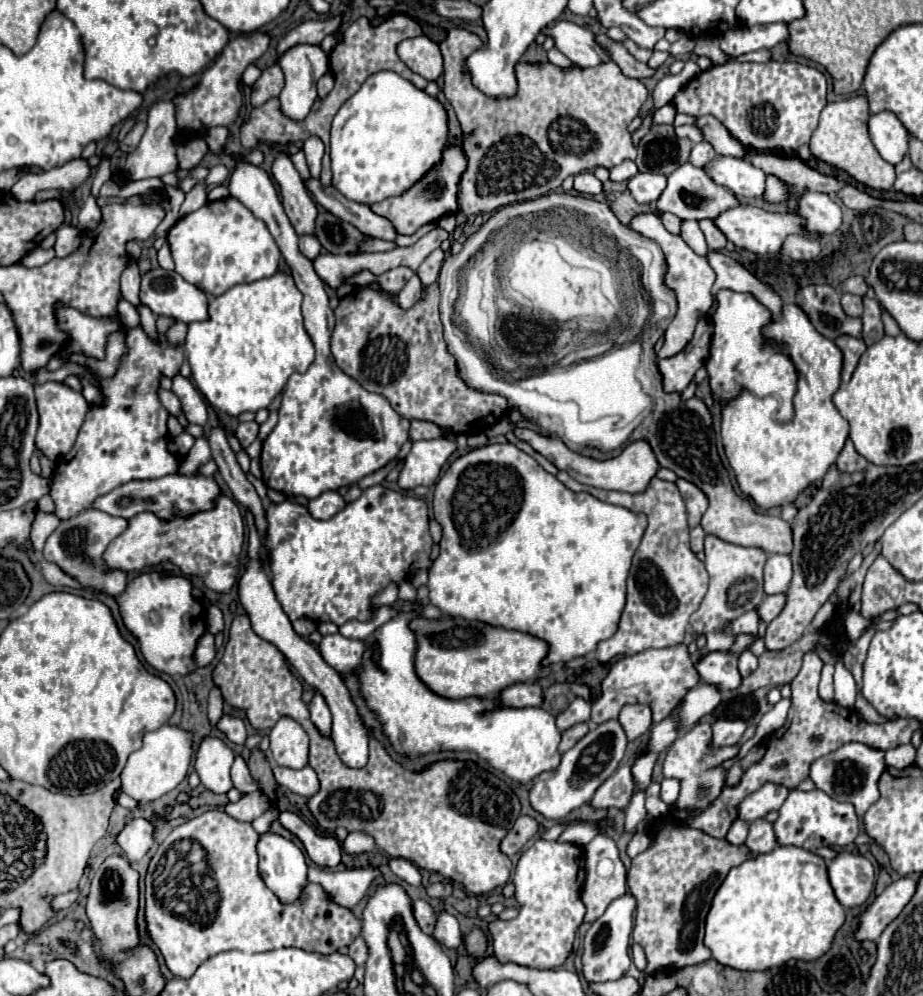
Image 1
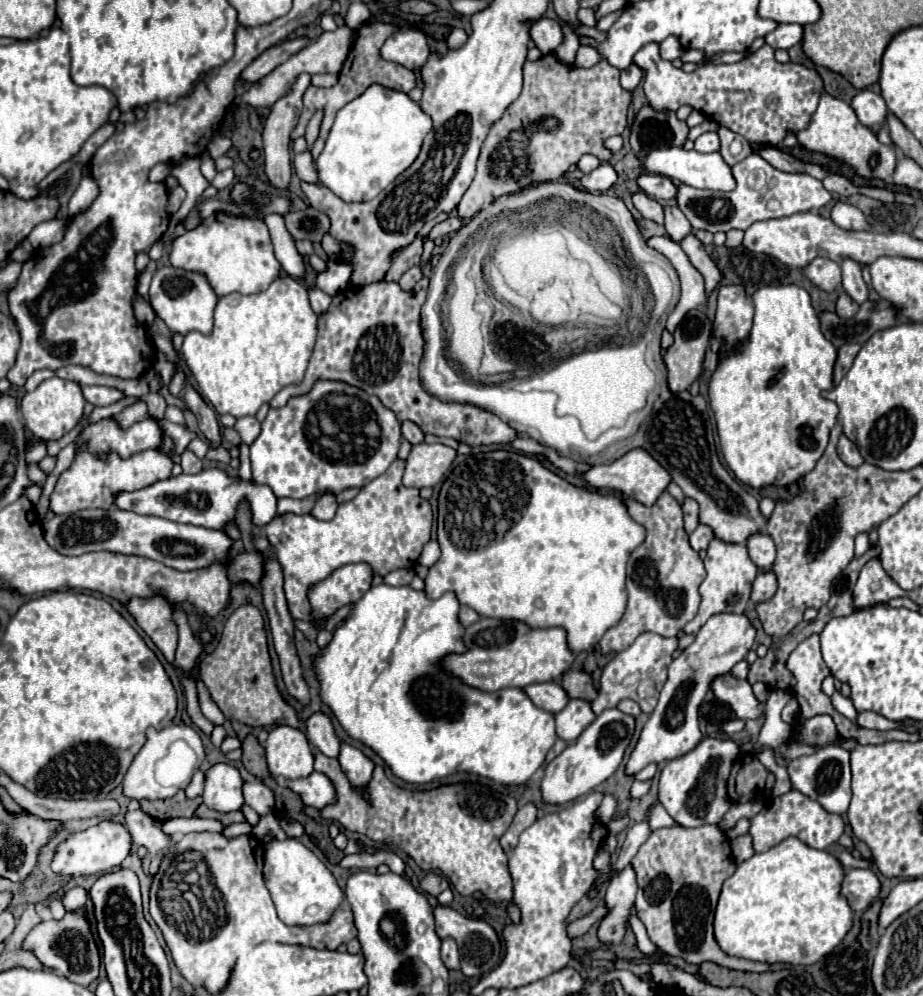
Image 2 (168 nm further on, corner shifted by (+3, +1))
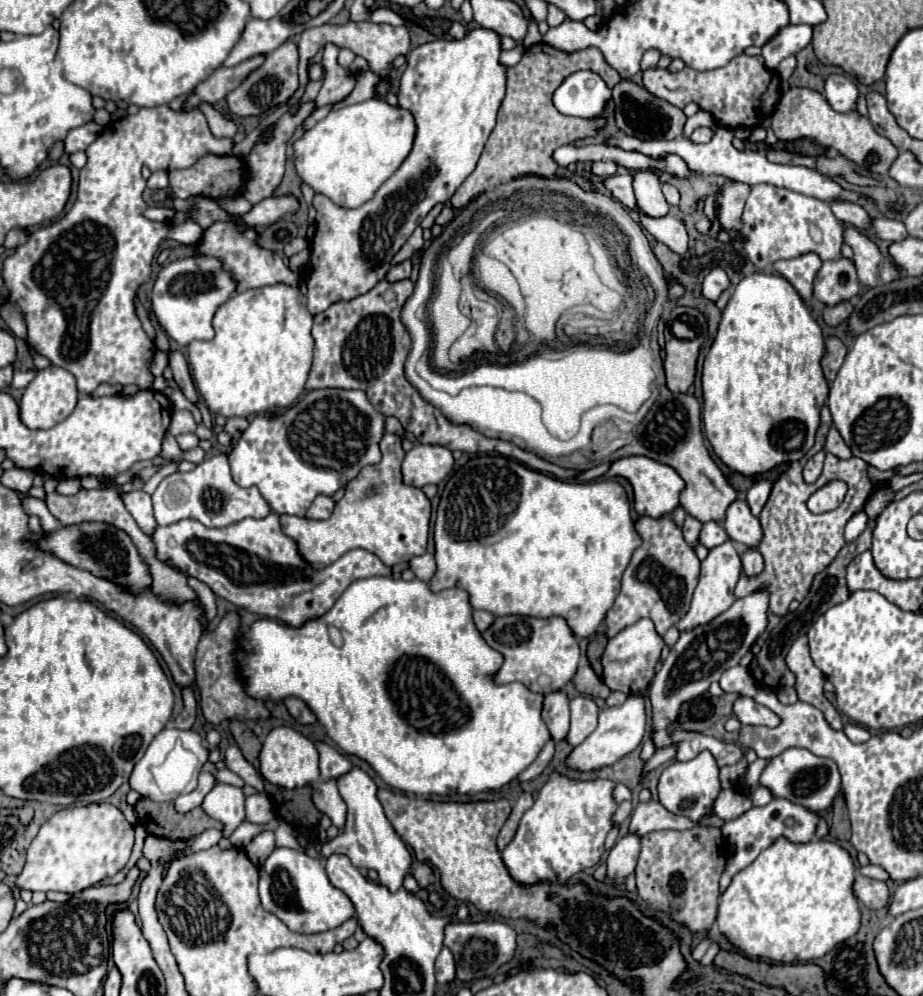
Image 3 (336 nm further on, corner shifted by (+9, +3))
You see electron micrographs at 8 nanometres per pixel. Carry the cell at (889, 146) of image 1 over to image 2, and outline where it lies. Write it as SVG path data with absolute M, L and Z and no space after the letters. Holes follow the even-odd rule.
M860 90L852 100L850 100L850 106L854 110L854 114L858 116L858 120L868 126L872 132L878 130L880 124L884 124L886 120L886 114L888 114L888 108L886 108L886 102L880 94L874 94L872 90Z

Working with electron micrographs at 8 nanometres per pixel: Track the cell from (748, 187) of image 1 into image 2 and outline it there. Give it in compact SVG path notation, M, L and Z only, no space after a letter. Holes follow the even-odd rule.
M664 148L664 150L650 150L644 158L640 158L642 170L646 174L660 174L676 184L688 184L692 188L710 188L710 190L722 190L728 192L734 188L734 178L730 172L730 166L722 160L718 152L714 154L700 154L696 150L684 150L684 148Z

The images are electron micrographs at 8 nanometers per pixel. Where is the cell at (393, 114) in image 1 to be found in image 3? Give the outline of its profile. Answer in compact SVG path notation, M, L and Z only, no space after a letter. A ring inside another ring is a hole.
M370 98L354 106L332 110L294 144L298 176L344 208L358 208L374 196L412 150L416 122L410 110L390 106L382 98Z

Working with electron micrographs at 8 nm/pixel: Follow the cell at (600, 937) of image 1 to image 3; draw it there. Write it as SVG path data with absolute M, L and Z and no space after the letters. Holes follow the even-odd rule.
M626 834L622 840L616 842L616 846L608 854L608 880L614 884L624 884L626 878L634 872L636 860L640 854L640 838L634 834Z

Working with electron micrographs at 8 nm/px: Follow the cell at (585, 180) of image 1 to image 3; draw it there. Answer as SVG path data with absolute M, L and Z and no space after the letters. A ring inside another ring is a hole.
M594 162L590 172L598 178L610 178L616 174L616 164L614 162Z

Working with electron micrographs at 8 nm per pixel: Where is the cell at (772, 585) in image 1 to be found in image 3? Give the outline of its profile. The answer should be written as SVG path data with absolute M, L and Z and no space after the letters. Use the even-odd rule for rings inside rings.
M738 498L728 510L726 510L726 520L724 520L724 528L728 532L728 536L734 542L740 542L748 548L758 548L764 532L760 526L760 520L756 516L752 516L748 504Z

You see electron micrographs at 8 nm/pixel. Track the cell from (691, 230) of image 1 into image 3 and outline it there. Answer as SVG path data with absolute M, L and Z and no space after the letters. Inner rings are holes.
M650 170L634 172L634 192L636 192L638 206L646 216L662 218L670 212L670 206L662 196L662 188L656 172Z

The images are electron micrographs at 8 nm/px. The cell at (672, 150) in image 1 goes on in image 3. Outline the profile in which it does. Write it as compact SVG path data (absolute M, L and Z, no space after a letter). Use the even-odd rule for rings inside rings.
M620 80L614 86L612 100L616 104L616 124L628 136L636 136L640 140L674 140L682 134L686 122L684 112L672 104L666 104L666 100L658 100L656 96L650 96L646 88L630 80Z

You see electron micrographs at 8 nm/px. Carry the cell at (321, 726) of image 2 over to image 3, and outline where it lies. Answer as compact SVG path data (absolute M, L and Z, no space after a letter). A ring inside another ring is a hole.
M316 740L314 746L316 746L318 754L320 754L320 778L322 778L322 780L338 778L338 776L346 774L346 772L352 768L350 760L348 760L344 754L340 754L340 752L334 750L332 746L324 744L322 740Z

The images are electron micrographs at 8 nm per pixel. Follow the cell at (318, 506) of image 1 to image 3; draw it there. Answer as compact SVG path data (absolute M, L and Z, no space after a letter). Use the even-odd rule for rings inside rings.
M316 496L316 500L312 502L312 506L308 508L306 512L306 518L314 518L314 520L324 520L324 518L330 518L334 510L334 500L330 496Z

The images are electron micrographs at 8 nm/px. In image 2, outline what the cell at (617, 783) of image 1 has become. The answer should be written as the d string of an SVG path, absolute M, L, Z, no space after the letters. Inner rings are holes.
M714 614L694 636L694 642L668 666L668 680L660 692L658 704L650 714L640 740L626 764L628 774L638 774L650 762L668 762L694 750L704 738L698 726L698 706L710 690L714 678L728 674L734 664L746 658L756 640L756 628L746 614Z

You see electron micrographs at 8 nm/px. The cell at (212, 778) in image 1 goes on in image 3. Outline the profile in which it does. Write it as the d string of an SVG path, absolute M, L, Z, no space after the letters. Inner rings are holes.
M216 782L202 802L204 812L224 824L224 836L228 836L244 820L244 792L238 786Z

